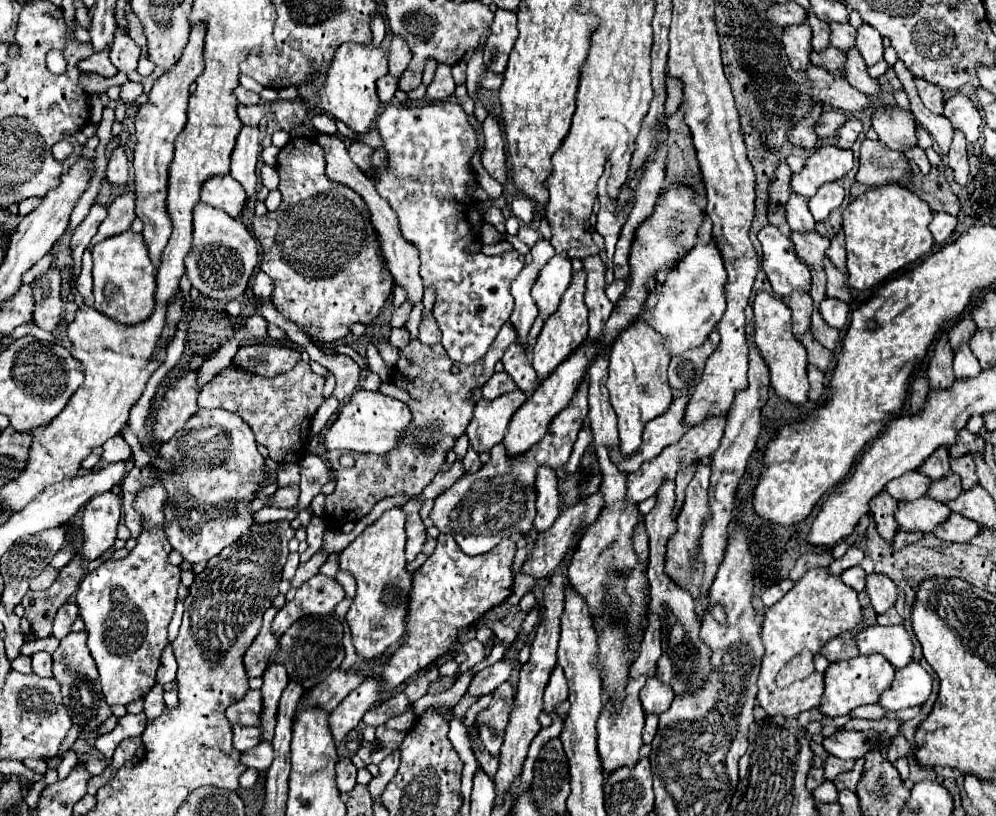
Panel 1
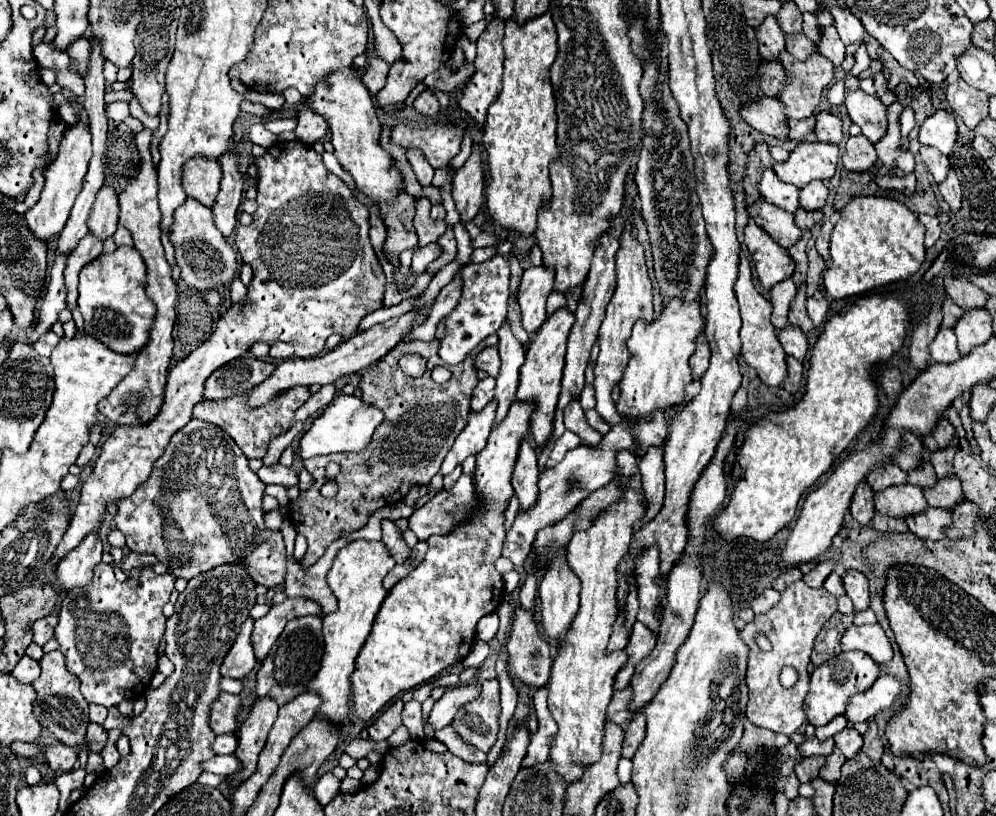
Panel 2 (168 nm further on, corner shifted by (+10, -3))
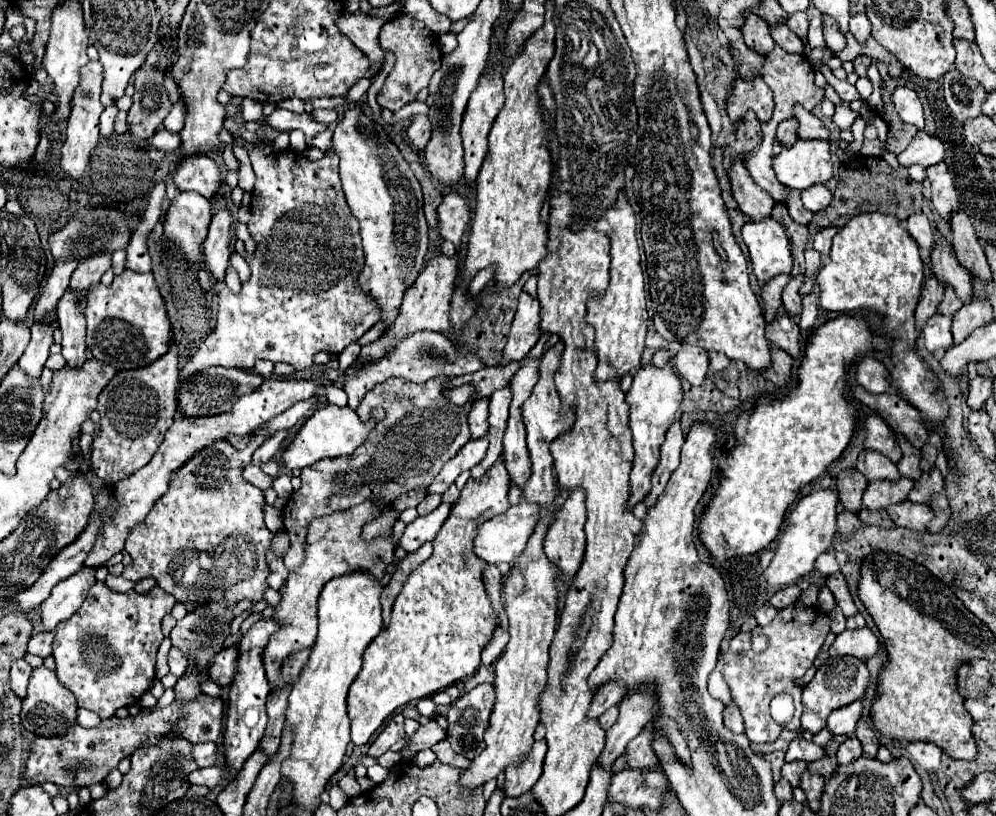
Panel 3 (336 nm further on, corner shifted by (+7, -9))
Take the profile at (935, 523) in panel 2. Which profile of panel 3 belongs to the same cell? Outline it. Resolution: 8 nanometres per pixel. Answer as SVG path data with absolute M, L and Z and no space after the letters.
M904 501L900 505L892 505L886 511L888 511L890 519L898 527L914 529L918 533L926 533L928 531L928 523L934 517L934 513L932 513L932 509L928 509L928 505L920 505L920 503L912 503L912 501Z

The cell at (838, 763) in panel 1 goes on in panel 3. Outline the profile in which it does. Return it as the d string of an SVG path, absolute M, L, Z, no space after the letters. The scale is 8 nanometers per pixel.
M806 761L786 763L786 765L782 767L782 777L786 777L786 779L792 783L792 787L798 787L800 777L802 777L804 771L808 771L808 763L806 763Z

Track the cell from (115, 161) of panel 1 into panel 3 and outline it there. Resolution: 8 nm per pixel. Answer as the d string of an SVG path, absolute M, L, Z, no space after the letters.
M96 253L96 257L84 257L84 261L78 263L76 271L70 277L70 289L80 291L84 299L88 287L100 281L104 271L110 267L110 261L112 261L110 253Z

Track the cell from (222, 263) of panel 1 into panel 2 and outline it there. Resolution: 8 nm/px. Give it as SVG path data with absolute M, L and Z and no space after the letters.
M187 197L187 201L175 209L173 225L169 227L169 239L175 247L175 259L181 267L181 279L199 291L217 289L221 285L227 285L237 275L237 255L233 247L223 239L223 235L217 231L213 223L213 213L209 207L199 203L193 197Z

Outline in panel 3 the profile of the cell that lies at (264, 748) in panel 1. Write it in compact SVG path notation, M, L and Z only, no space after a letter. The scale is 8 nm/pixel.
M208 767L208 769L196 769L188 775L188 781L192 785L206 785L214 789L222 779L226 777L226 769L222 767Z

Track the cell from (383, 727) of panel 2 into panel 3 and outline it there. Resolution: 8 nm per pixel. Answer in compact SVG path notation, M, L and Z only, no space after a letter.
M396 713L390 719L390 723L380 731L380 735L376 737L376 741L370 745L368 755L378 759L382 753L386 753L392 745L396 745L404 737L406 737L406 733L404 733L404 715L402 713Z

